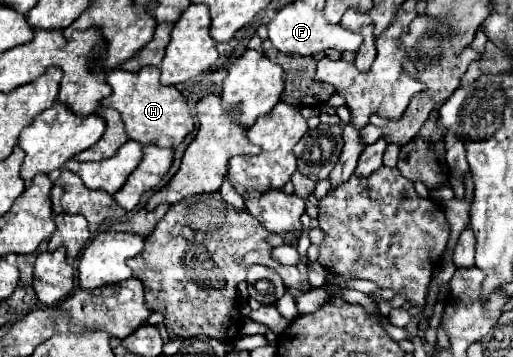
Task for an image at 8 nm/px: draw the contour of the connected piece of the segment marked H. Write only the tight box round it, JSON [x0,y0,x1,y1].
[102,66,194,148]

